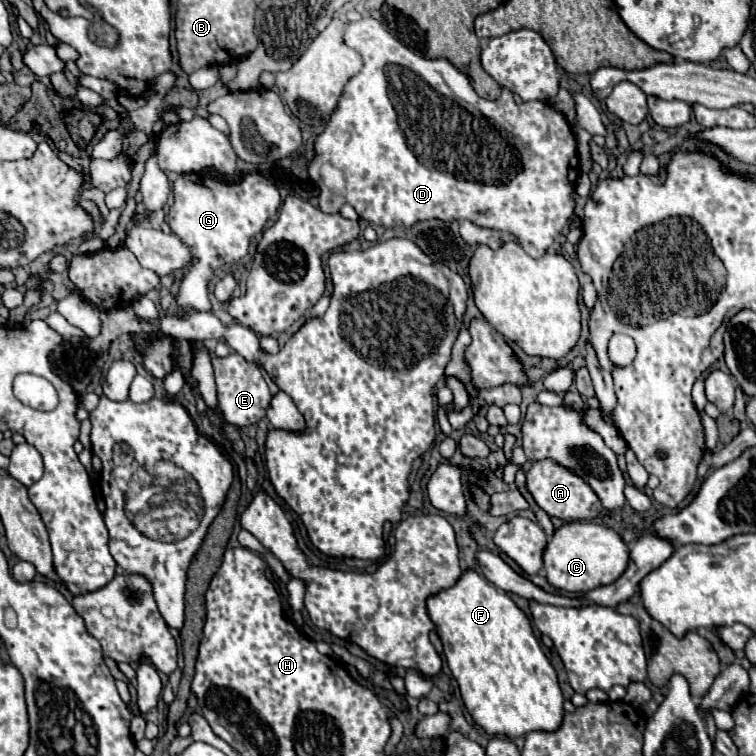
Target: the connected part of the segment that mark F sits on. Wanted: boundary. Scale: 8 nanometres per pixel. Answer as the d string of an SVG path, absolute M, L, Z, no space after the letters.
M476 569L462 571L456 585L430 595L426 601L428 615L436 625L438 637L444 645L446 663L458 681L462 701L474 721L490 735L506 735L510 739L526 735L530 731L554 731L562 723L562 703L564 697L558 687L558 677L544 655L538 639L534 637L530 619L524 611L498 587L494 587L482 573Z

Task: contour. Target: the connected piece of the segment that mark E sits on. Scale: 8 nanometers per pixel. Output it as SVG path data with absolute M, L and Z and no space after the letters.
M208 351L212 355L212 367L216 377L216 389L218 389L218 405L216 413L230 425L246 427L252 423L258 423L266 415L266 407L270 405L270 391L268 385L260 373L260 367L252 361L246 361L238 353L230 353L228 357L216 357L214 351Z

